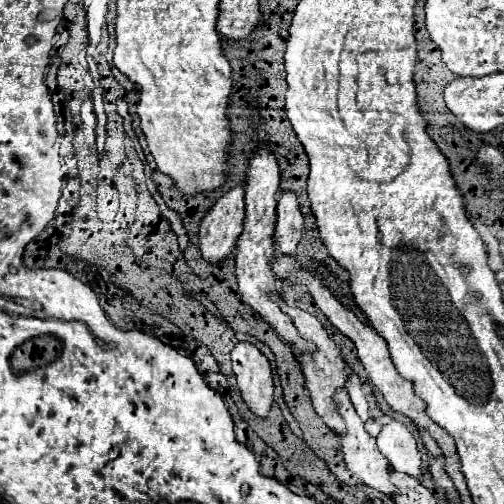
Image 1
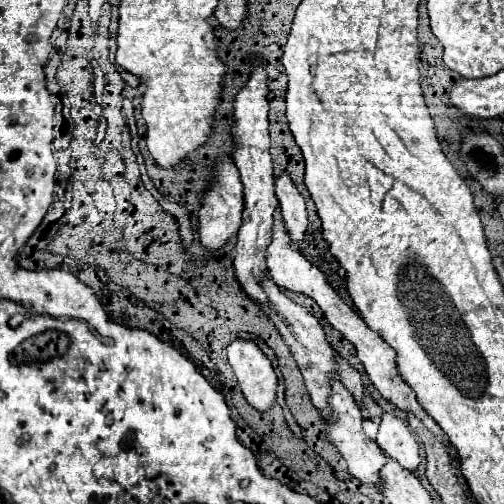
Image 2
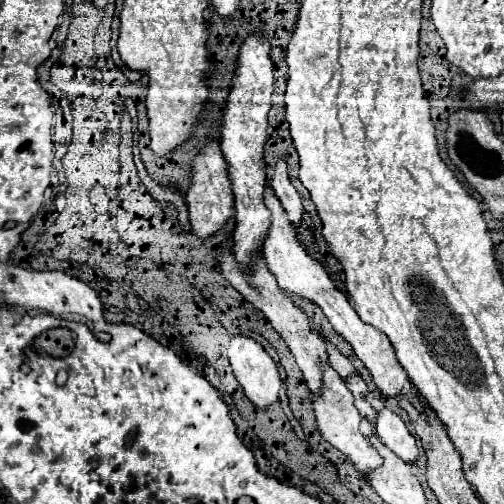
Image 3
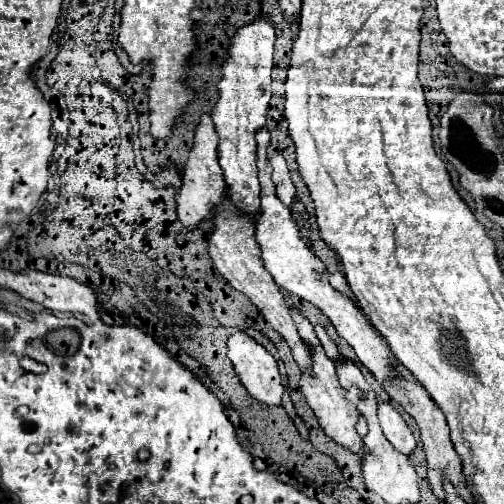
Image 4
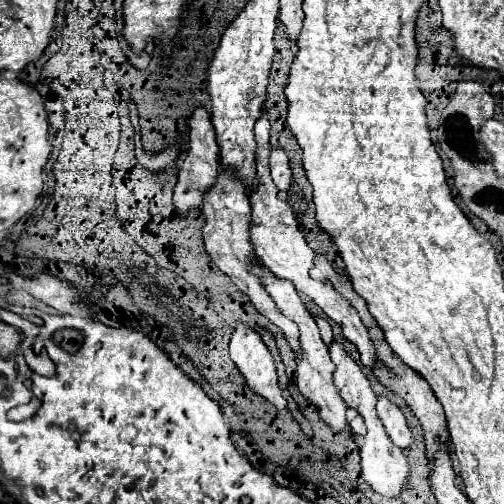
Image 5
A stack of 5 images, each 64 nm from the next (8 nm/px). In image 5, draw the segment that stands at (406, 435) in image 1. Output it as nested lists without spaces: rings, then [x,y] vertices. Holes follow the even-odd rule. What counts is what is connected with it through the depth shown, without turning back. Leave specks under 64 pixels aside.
[[[378,396],[378,414],[384,422],[384,428],[390,436],[390,440],[398,446],[398,448],[406,448],[412,442],[412,434],[406,426],[406,418],[404,412],[400,410],[400,406],[396,406],[392,400],[388,400],[386,396]]]

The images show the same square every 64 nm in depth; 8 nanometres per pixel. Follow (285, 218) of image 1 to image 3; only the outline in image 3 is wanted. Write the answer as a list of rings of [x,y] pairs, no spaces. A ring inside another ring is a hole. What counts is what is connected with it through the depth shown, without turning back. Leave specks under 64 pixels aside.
[[[278,160],[276,162],[276,170],[274,170],[274,178],[272,178],[272,188],[274,188],[274,194],[278,196],[278,200],[282,202],[290,222],[294,226],[300,224],[302,220],[302,200],[300,200],[300,194],[296,192],[296,188],[292,186],[290,178],[288,178],[288,170],[286,170],[286,162],[284,160]]]

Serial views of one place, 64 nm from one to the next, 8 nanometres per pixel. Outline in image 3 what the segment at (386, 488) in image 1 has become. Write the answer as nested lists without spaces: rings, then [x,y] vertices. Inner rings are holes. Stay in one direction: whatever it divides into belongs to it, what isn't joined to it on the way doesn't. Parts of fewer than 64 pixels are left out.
[[[320,362],[318,366],[322,370],[322,388],[320,388],[320,392],[310,392],[310,396],[312,396],[312,406],[314,406],[314,412],[316,412],[318,428],[320,428],[322,436],[324,436],[324,440],[328,440],[342,454],[346,454],[352,460],[352,464],[356,466],[358,472],[366,474],[372,468],[378,468],[382,464],[382,460],[380,460],[378,452],[370,446],[368,438],[360,434],[358,424],[360,424],[362,416],[356,410],[352,394],[348,392],[344,380],[338,376],[338,372],[328,362]]]

